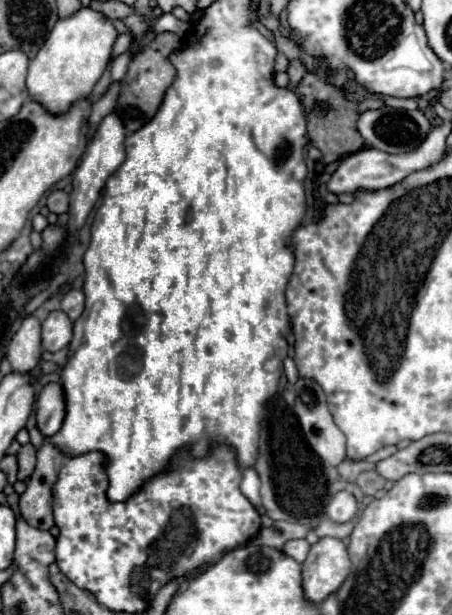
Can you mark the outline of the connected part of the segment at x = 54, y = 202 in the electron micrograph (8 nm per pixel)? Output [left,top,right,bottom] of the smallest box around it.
[47,190,69,214]

